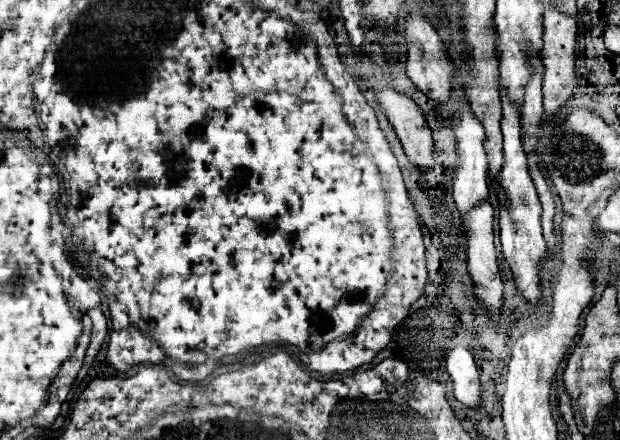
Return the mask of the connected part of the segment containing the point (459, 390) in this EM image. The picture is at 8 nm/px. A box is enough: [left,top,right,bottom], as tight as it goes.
[446,346,480,408]

